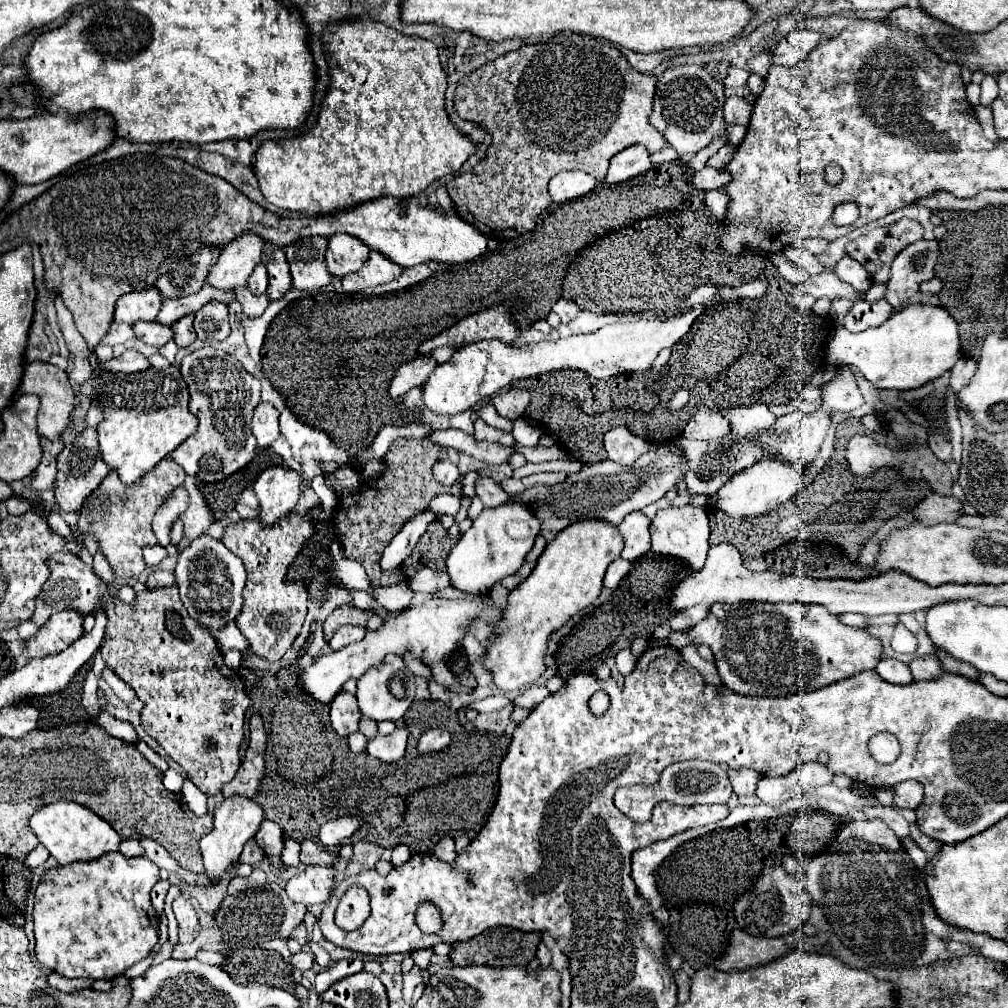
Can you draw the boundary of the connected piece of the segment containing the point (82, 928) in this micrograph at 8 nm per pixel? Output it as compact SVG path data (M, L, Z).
M120 852L100 860L56 866L42 874L34 898L34 936L38 962L64 978L112 980L148 956L158 940L158 914L150 904L150 890L160 880L154 862L136 856L124 858Z

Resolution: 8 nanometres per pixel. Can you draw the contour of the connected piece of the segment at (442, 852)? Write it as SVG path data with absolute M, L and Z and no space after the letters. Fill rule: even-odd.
M442 838L442 840L440 840L436 846L434 846L432 854L434 854L436 858L444 860L444 862L454 862L454 858L456 858L454 840L452 840L452 838Z

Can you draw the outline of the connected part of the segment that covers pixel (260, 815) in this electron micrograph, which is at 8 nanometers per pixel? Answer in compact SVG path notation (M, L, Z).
M232 796L226 798L214 814L214 828L208 836L204 836L200 840L200 852L202 852L202 860L204 860L204 868L206 874L210 878L210 886L216 886L222 882L224 872L238 862L242 848L246 844L248 838L252 838L256 834L256 830L260 828L260 822L264 822L264 810L262 806L258 806L254 800L242 798L242 796Z

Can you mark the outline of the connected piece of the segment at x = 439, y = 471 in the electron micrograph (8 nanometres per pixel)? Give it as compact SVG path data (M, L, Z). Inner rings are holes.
M438 460L434 464L434 478L440 482L440 484L454 484L458 478L460 478L460 472L458 472L458 466L450 460Z

